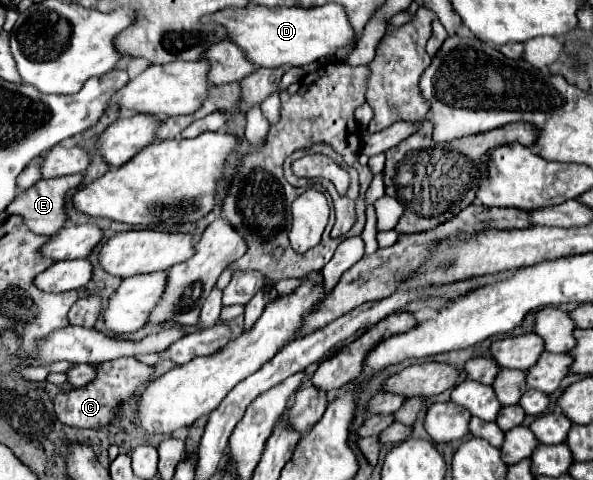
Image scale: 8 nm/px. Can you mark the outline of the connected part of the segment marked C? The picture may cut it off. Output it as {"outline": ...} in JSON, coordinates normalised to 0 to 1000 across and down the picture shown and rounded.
{"outline":[[[196,748],[179,752],[162,765],[162,785],[152,794],[152,802],[121,810],[121,815],[101,815],[91,827],[91,856],[98,873],[118,890],[135,894],[172,894],[179,890],[199,860],[199,848],[243,798],[250,798],[260,781],[260,765],[243,760],[229,748]]]}

